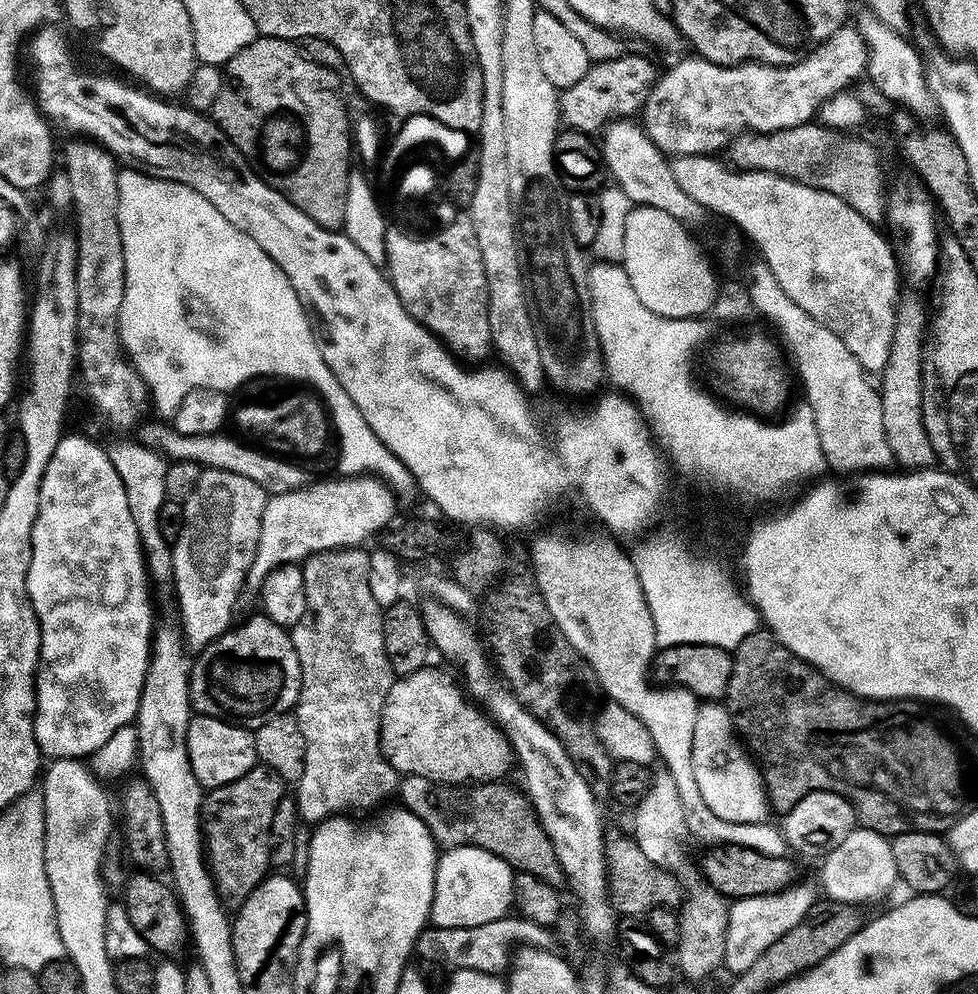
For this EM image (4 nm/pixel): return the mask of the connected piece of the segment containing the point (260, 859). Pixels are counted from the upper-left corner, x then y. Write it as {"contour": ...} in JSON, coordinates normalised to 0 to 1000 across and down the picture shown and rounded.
{"contour":[[[269,771],[260,772],[247,779],[247,783],[239,783],[239,787],[231,787],[231,791],[218,793],[210,800],[209,809],[204,813],[204,831],[209,838],[211,868],[217,879],[217,888],[225,900],[225,908],[230,914],[244,913],[245,908],[269,887],[275,876],[278,869],[280,815],[291,800],[292,787],[280,775]]]}

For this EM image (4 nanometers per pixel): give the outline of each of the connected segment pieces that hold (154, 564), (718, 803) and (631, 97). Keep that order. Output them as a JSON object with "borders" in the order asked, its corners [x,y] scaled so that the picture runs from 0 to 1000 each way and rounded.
{"borders":[[[[123,443],[109,450],[109,457],[121,479],[125,481],[126,492],[129,493],[133,517],[136,518],[137,529],[143,534],[143,548],[147,550],[147,561],[152,580],[170,590],[176,588],[176,552],[173,544],[166,541],[166,533],[162,529],[162,517],[171,502],[169,489],[173,466],[160,452],[151,450],[144,444]]],[[[723,705],[714,711],[708,769],[716,799],[735,823],[751,828],[780,828],[786,822],[784,794],[776,772],[758,746],[743,711],[735,705]]],[[[640,52],[628,59],[604,63],[603,68],[587,87],[572,94],[573,110],[577,112],[578,126],[586,132],[602,135],[612,132],[619,124],[627,120],[649,118],[657,110],[673,72],[668,64],[654,54]]]]}

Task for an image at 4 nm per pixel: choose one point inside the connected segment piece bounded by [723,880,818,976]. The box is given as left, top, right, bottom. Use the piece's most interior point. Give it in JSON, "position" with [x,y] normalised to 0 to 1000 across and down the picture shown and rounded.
{"position":[770,931]}

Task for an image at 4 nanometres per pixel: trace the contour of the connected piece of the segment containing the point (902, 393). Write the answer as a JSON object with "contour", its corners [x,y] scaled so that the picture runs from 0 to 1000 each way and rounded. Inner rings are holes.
{"contour":[[[924,301],[917,307],[917,315],[916,315],[916,328],[915,334],[912,337],[912,353],[908,356],[908,364],[907,367],[904,369],[904,373],[901,375],[900,381],[900,403],[902,404],[902,429],[906,433],[906,443],[910,448],[911,457],[913,462],[923,470],[926,471],[934,471],[934,470],[946,470],[950,468],[955,461],[954,453],[952,448],[950,447],[949,439],[947,439],[947,435],[945,433],[943,421],[942,421],[942,400],[943,400],[943,392],[945,389],[945,383],[943,383],[943,360],[945,364],[945,350],[943,354],[943,332],[947,330],[947,324],[945,328],[945,316],[943,314],[942,306],[937,302],[926,302]]]}

